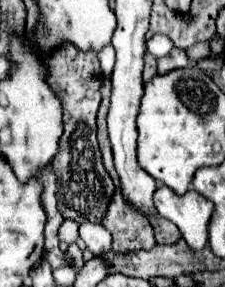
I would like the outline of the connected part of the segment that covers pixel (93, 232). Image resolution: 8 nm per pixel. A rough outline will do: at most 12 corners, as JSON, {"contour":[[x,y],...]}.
{"contour":[[81,224],[79,238],[95,256],[111,250],[101,224]]}

